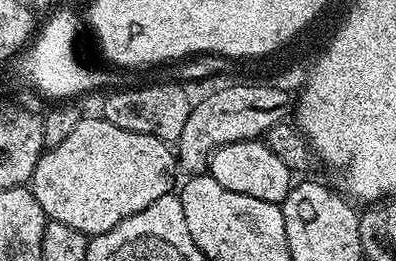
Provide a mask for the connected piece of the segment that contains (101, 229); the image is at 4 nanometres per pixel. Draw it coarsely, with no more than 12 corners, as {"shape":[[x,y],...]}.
{"shape":[[81,118],[30,190],[91,238],[169,195],[165,141]]}

